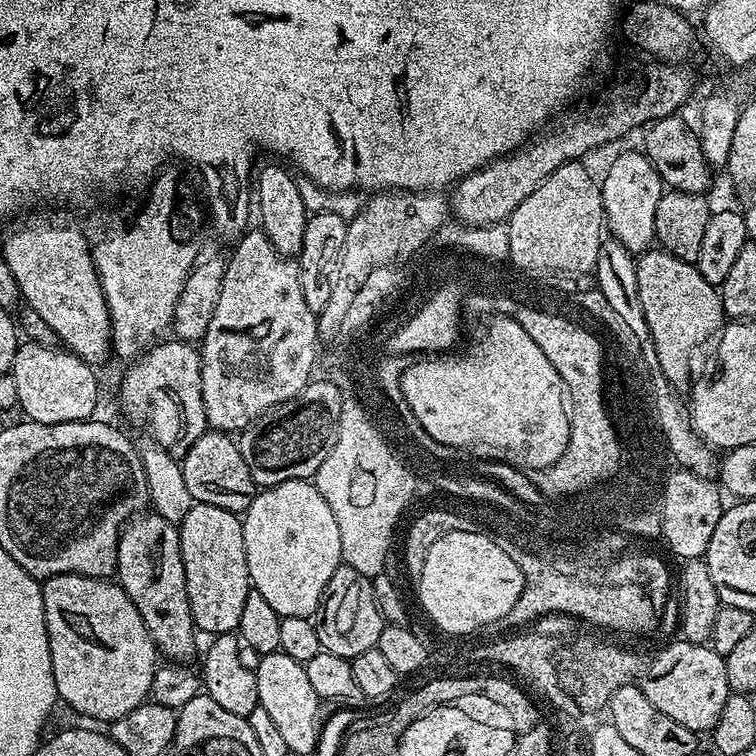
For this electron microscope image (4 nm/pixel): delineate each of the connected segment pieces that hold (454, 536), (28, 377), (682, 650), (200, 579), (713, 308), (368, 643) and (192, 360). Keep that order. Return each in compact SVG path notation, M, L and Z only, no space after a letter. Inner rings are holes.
M462 531L446 533L429 548L425 565L422 567L421 582L418 589L423 614L434 618L436 625L443 625L445 633L451 636L464 636L476 632L495 620L511 617L512 608L523 594L524 578L517 563L496 546L490 536Z
M21 343L14 354L12 371L14 386L18 386L18 408L27 419L39 424L61 424L90 420L97 415L96 403L100 400L100 384L96 381L97 369L63 347L47 348L37 344Z
M677 641L647 661L638 683L646 698L658 710L674 721L681 722L682 726L692 732L702 734L702 731L711 731L717 724L722 707L732 694L726 680L724 657L709 645Z
M193 503L190 514L186 514L178 527L193 622L201 633L235 633L240 626L242 605L246 603L246 594L250 590L241 517L230 510L222 510L222 506Z
M649 250L643 253L636 261L636 273L638 274L638 298L642 298L642 310L646 314L646 326L652 335L652 345L658 354L658 366L662 366L662 374L668 379L668 382L672 385L673 389L681 390L680 388L684 388L688 384L688 351L690 351L691 348L698 347L699 344L706 343L712 335L713 339L713 337L723 329L726 323L724 303L720 300L720 293L717 285L706 282L706 278L702 278L702 274L696 268L695 264L688 264L682 258L678 258L669 252L663 250Z
M341 563L334 574L330 574L330 582L326 582L326 590L322 590L320 604L316 608L314 623L318 630L318 642L321 649L330 654L349 658L362 654L362 650L376 647L378 634L382 634L385 621L375 601L373 581L367 576L358 574L349 564Z
M168 338L165 344L160 344L154 347L150 352L145 351L143 355L139 357L128 368L128 373L124 376L124 381L120 384L120 400L124 403L124 408L133 416L136 420L141 420L142 423L148 427L148 432L153 436L155 447L164 449L165 452L170 453L172 456L182 458L190 450L190 446L194 446L194 442L206 429L208 428L208 419L206 418L206 410L204 409L204 403L202 402L202 382L200 381L200 349L195 343L185 342L175 338Z

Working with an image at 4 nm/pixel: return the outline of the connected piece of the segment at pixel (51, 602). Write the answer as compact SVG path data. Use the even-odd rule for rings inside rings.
M62 574L47 577L42 587L57 697L78 715L105 722L122 718L122 714L130 714L145 703L158 667L158 653L138 606L130 602L119 583Z

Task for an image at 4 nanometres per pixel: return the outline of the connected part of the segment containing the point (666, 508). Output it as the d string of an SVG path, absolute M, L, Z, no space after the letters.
M687 470L675 471L667 473L662 485L662 495L659 497L662 538L674 555L681 556L681 561L698 560L710 546L714 528L726 509L723 503L720 504L722 492L707 476L699 476Z

